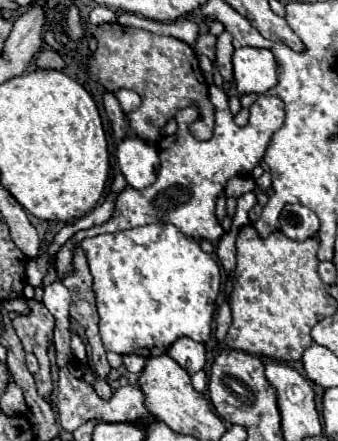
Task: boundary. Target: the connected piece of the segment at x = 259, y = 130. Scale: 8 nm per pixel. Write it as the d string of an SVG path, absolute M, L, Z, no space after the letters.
M212 85L210 87L210 101L216 107L216 127L214 137L210 141L196 141L188 125L178 125L178 131L172 137L164 137L158 143L158 157L160 157L160 169L158 179L148 189L132 189L126 187L116 201L116 209L110 221L106 221L100 227L92 227L86 231L78 231L56 255L56 269L58 279L72 273L72 249L76 243L80 243L84 237L94 237L96 233L104 233L104 229L110 229L110 233L118 233L122 229L134 229L148 223L172 223L176 225L184 235L192 239L206 239L210 243L216 243L222 235L222 227L216 221L214 207L218 195L224 191L226 181L230 177L248 177L250 171L260 163L264 157L266 145L270 143L270 137L274 131L278 131L284 123L284 103L274 95L262 95L250 109L250 121L246 127L238 127L234 123L234 115L228 107L228 95L224 89Z

